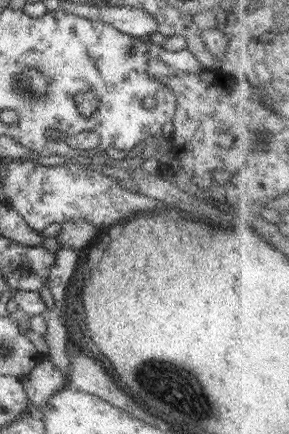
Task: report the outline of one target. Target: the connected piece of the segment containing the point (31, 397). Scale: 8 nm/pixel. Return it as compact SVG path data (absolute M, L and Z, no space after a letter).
M49 357L40 361L21 381L29 402L38 407L44 406L51 394L67 385L65 373Z

